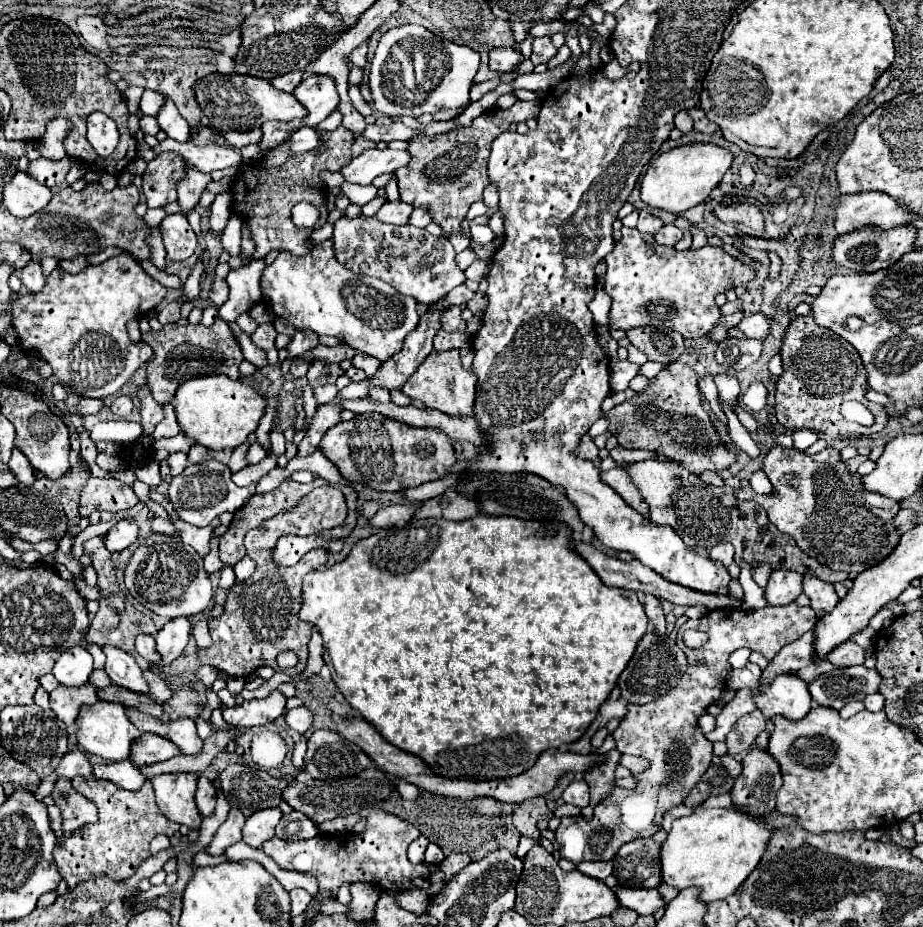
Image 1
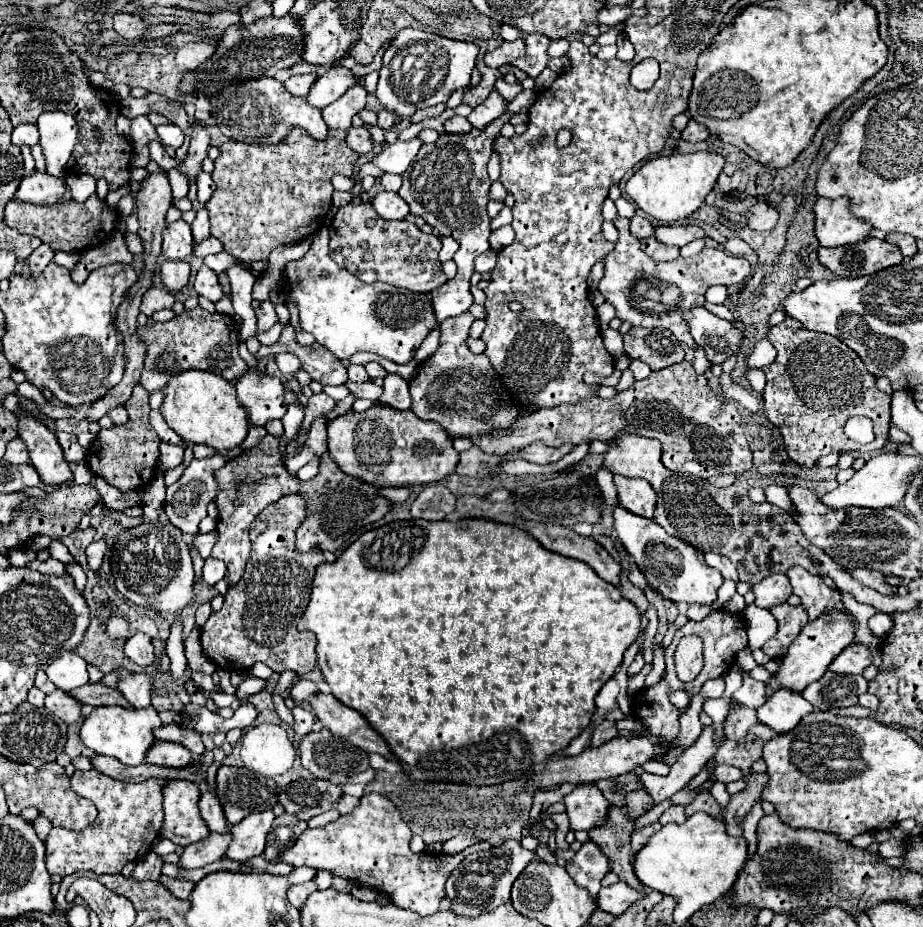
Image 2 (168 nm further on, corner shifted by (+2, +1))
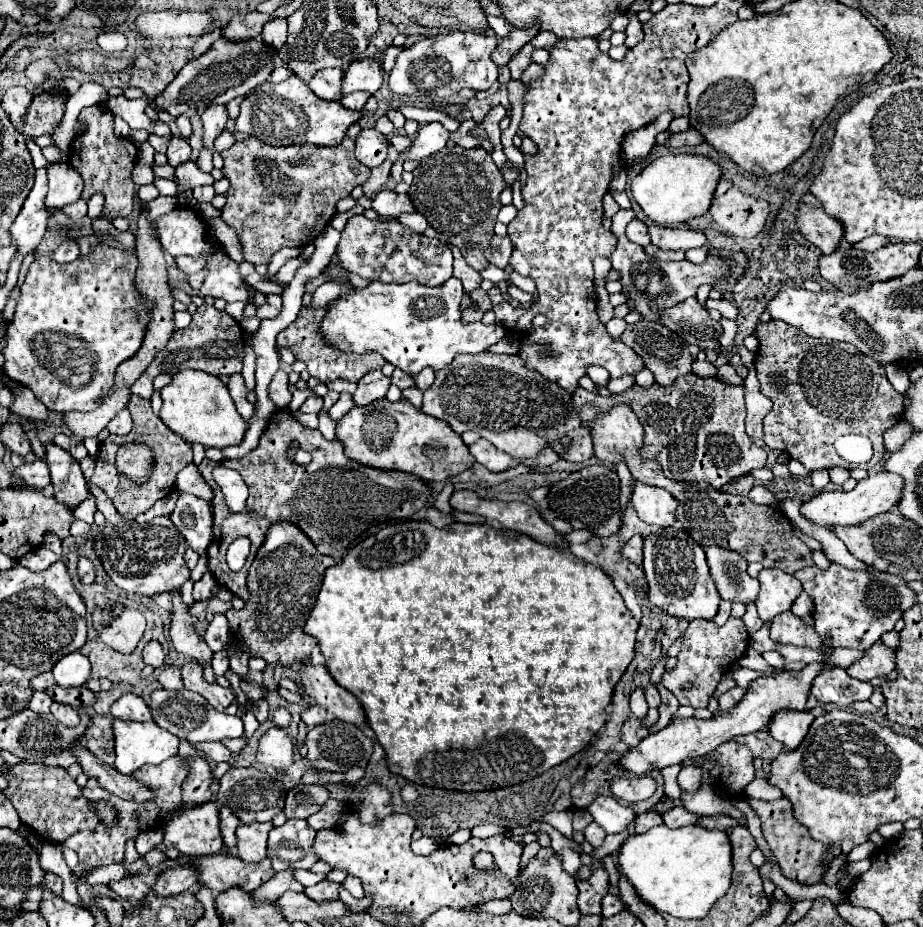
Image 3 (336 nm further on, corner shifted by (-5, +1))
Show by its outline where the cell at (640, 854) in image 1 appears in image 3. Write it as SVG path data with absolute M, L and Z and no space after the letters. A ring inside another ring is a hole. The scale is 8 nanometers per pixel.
M642 812L636 816L636 832L642 834L642 832L648 832L650 828L654 826L660 826L662 824L662 816L656 814L656 812Z

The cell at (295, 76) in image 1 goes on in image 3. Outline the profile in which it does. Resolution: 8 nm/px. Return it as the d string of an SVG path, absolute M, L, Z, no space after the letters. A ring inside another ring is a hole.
M326 68L326 70L320 70L308 82L308 86L318 98L338 102L338 100L342 100L342 94L340 94L342 78L344 78L344 68Z

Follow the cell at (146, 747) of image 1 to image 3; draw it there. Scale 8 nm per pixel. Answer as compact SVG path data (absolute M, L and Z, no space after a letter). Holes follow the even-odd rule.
M200 756L190 758L190 774L182 784L182 802L184 806L200 806L212 800L210 792L212 772L208 768L208 762Z

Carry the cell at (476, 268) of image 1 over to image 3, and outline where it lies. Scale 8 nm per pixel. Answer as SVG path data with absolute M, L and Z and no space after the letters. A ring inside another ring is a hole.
M494 234L492 242L490 242L490 246L488 246L488 252L484 252L484 256L488 258L490 264L494 264L494 266L498 266L498 268L506 268L512 250L514 250L514 244L510 242L508 236L496 236L496 234Z

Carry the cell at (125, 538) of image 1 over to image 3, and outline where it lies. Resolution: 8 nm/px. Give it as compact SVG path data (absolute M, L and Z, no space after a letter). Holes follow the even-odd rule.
M88 558L78 560L78 578L82 584L92 584L94 582L94 566Z

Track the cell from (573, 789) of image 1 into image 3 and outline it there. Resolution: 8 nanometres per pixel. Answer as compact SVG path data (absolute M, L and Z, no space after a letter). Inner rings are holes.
M598 796L590 806L588 812L592 814L594 822L598 822L608 834L624 832L626 826L634 820L636 812L630 806L620 804L612 796Z

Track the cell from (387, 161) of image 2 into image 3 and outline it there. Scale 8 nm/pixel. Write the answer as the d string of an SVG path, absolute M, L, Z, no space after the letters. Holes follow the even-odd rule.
M430 122L418 130L412 148L402 152L400 156L404 160L414 160L414 158L422 160L434 152L440 152L446 146L448 138L450 138L450 132L440 122Z

